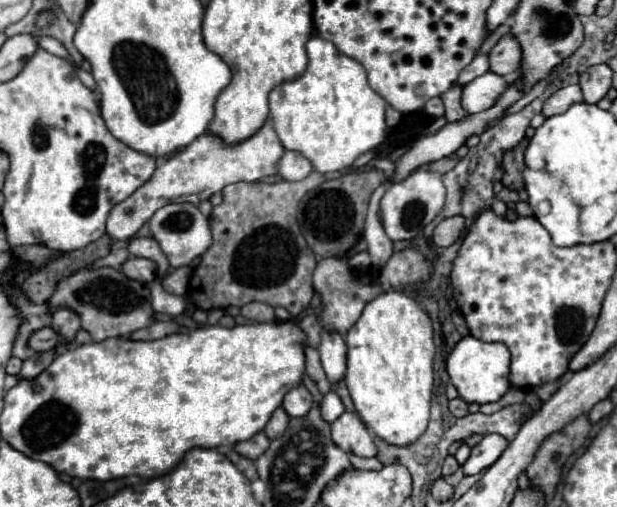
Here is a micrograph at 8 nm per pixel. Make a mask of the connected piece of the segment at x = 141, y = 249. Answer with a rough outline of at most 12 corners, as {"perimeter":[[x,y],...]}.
{"perimeter":[[131,238],[133,256],[153,260],[161,278],[169,262],[153,238]]}

